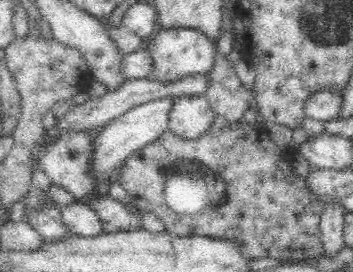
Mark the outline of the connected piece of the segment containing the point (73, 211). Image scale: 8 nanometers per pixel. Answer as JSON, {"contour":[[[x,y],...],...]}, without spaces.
{"contour":[[[82,201],[60,207],[59,218],[69,233],[80,237],[94,237],[101,234],[98,216]]]}

